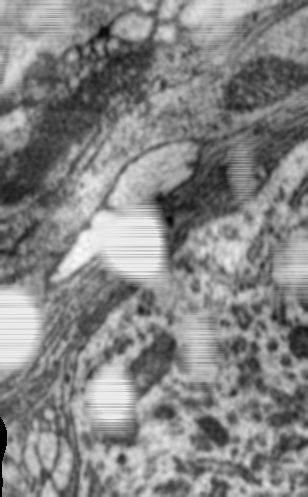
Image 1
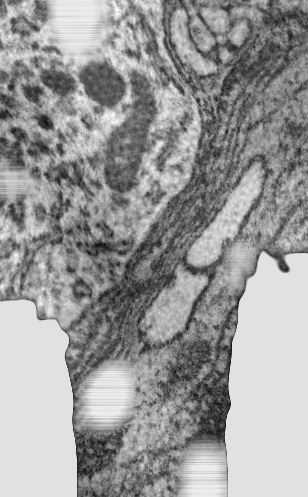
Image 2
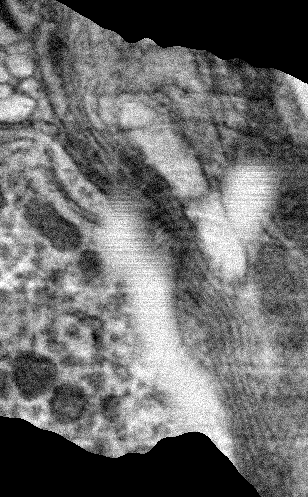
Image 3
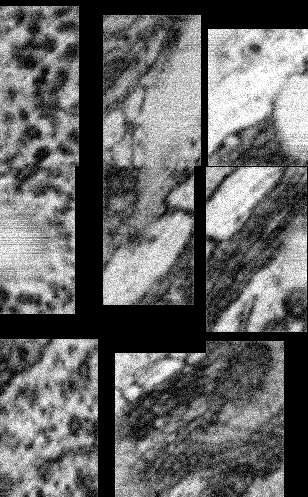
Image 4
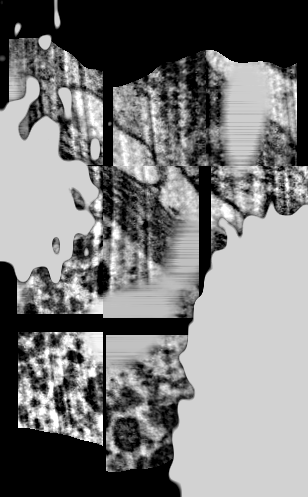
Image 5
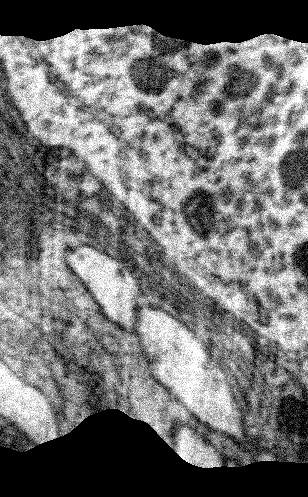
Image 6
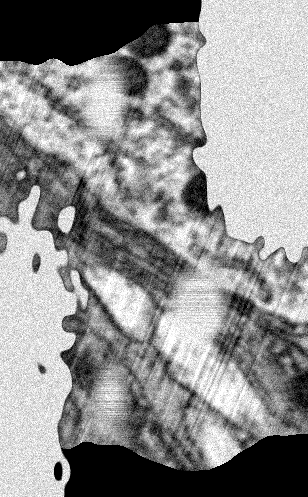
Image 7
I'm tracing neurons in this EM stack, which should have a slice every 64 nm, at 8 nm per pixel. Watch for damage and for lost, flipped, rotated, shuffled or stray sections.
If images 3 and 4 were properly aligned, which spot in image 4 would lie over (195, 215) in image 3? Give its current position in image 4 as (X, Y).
(236, 221)

